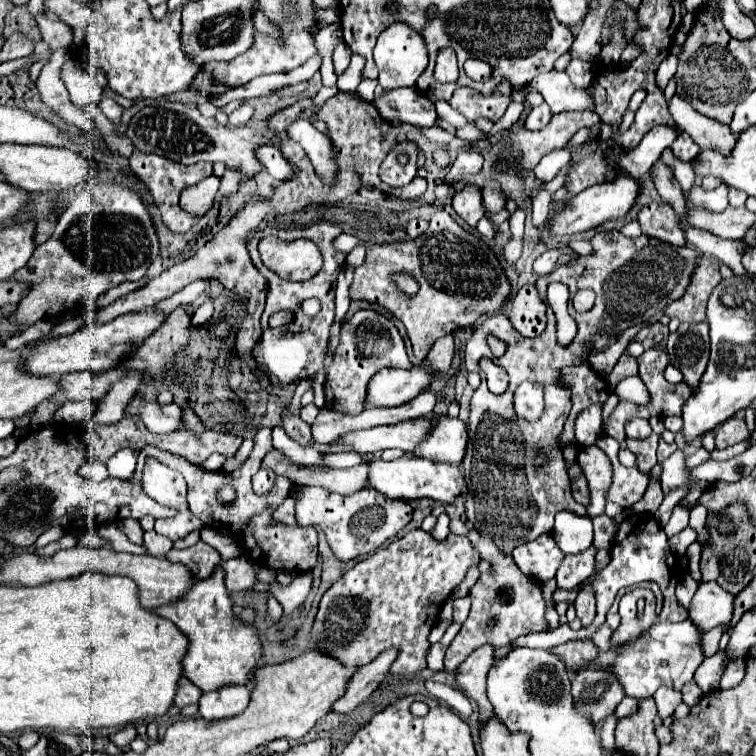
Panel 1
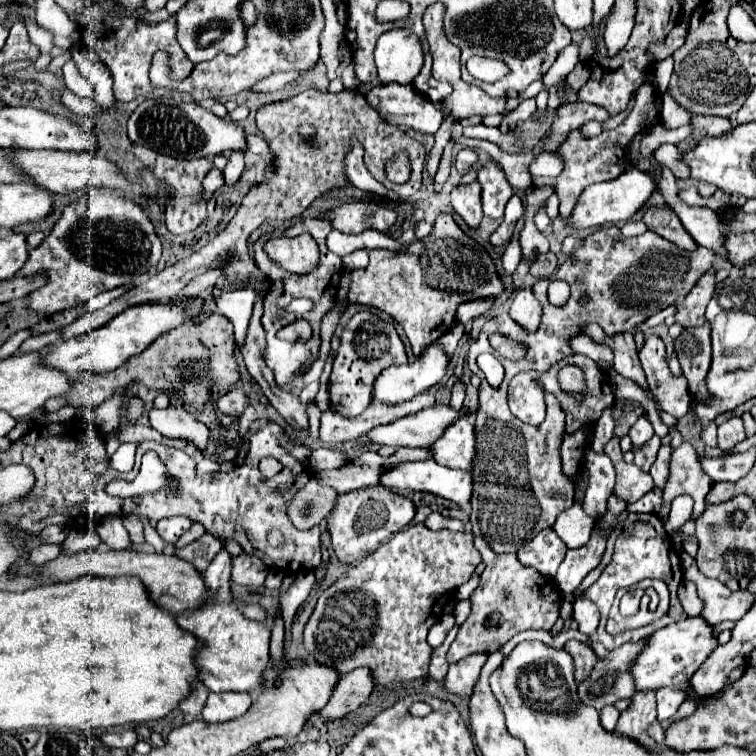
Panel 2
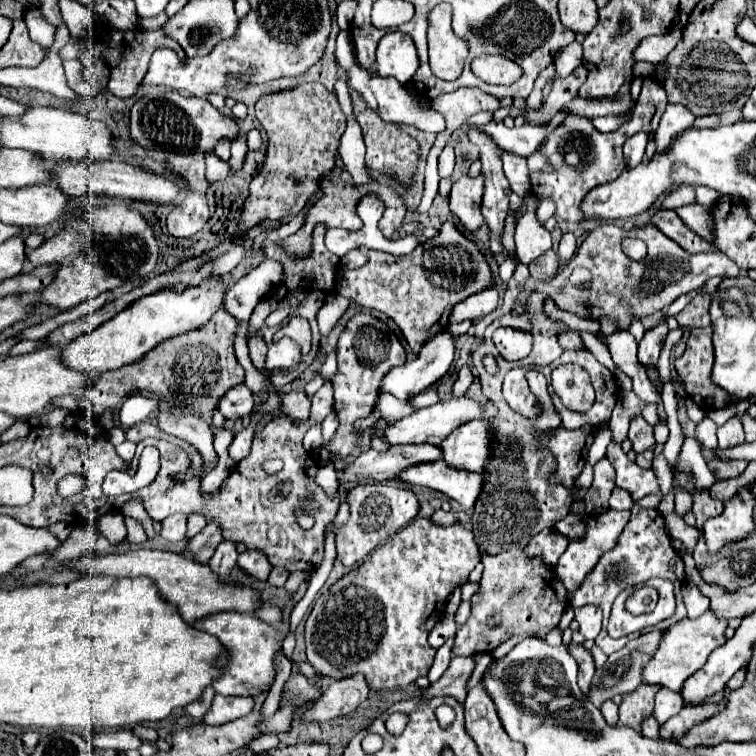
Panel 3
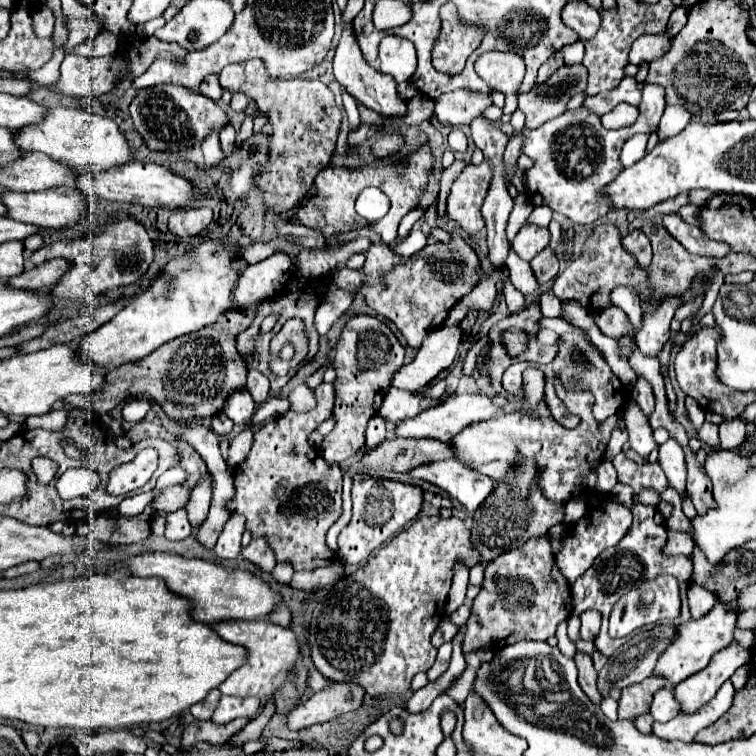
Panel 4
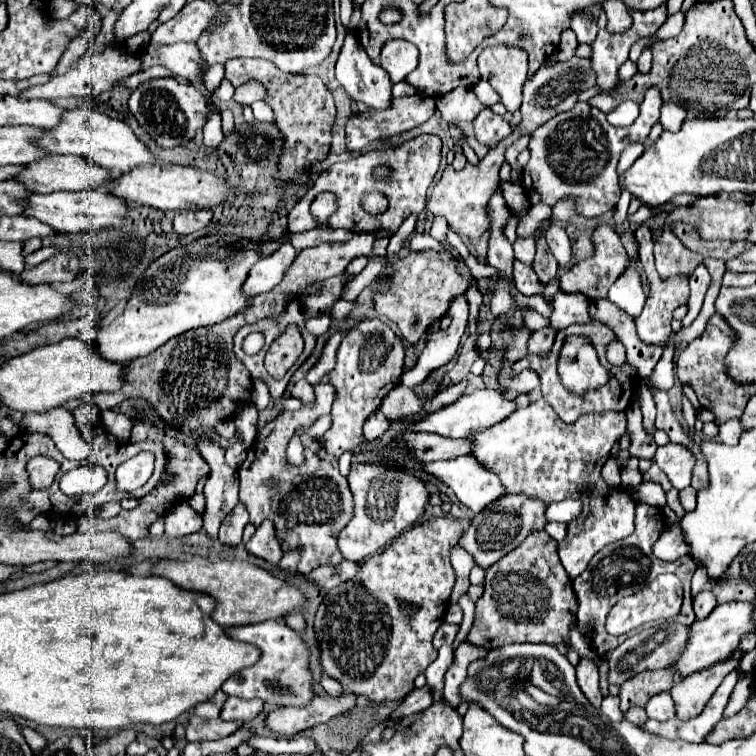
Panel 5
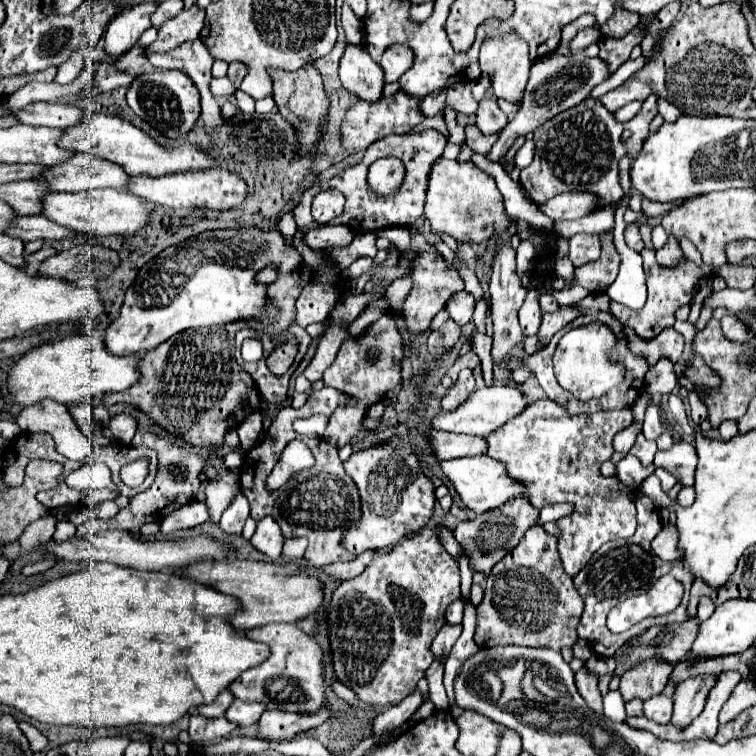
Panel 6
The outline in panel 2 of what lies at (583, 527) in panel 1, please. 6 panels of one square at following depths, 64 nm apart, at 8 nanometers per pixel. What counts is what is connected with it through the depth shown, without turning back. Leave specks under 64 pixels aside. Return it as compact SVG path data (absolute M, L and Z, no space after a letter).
M584 468L582 474L580 474L580 484L576 484L574 506L568 508L564 514L560 514L556 518L556 524L552 526L568 548L578 548L578 546L582 546L582 544L586 544L590 540L594 518L590 518L582 510L582 500L584 500L586 486L588 486L588 472Z

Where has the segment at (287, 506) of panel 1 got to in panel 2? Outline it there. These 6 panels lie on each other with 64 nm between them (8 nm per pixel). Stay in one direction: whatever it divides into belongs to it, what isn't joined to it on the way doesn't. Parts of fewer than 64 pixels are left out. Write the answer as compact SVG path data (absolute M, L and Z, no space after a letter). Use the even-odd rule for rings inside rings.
M311 478L288 506L292 524L300 530L310 530L320 524L332 510L337 495L332 487L318 485L317 479ZM306 510L310 510L310 514L302 516Z

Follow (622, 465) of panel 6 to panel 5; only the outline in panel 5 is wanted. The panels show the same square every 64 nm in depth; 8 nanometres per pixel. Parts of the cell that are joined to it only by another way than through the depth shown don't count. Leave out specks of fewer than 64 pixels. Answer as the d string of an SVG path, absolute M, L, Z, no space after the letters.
M631 456L627 466L621 470L621 484L627 489L635 488L642 482L642 474L639 470L639 459Z

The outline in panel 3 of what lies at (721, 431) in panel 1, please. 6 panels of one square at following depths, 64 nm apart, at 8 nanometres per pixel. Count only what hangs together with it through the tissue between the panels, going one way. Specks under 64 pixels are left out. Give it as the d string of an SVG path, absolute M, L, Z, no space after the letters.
M730 418L724 426L718 428L718 448L734 448L744 442L744 430L740 418Z

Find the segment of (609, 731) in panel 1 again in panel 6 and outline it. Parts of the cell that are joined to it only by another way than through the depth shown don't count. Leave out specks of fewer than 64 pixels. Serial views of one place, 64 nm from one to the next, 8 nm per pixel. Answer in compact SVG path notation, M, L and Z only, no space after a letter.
M610 690L604 696L604 716L610 718L612 722L622 722L626 718L624 712L624 698L620 694L620 690Z

